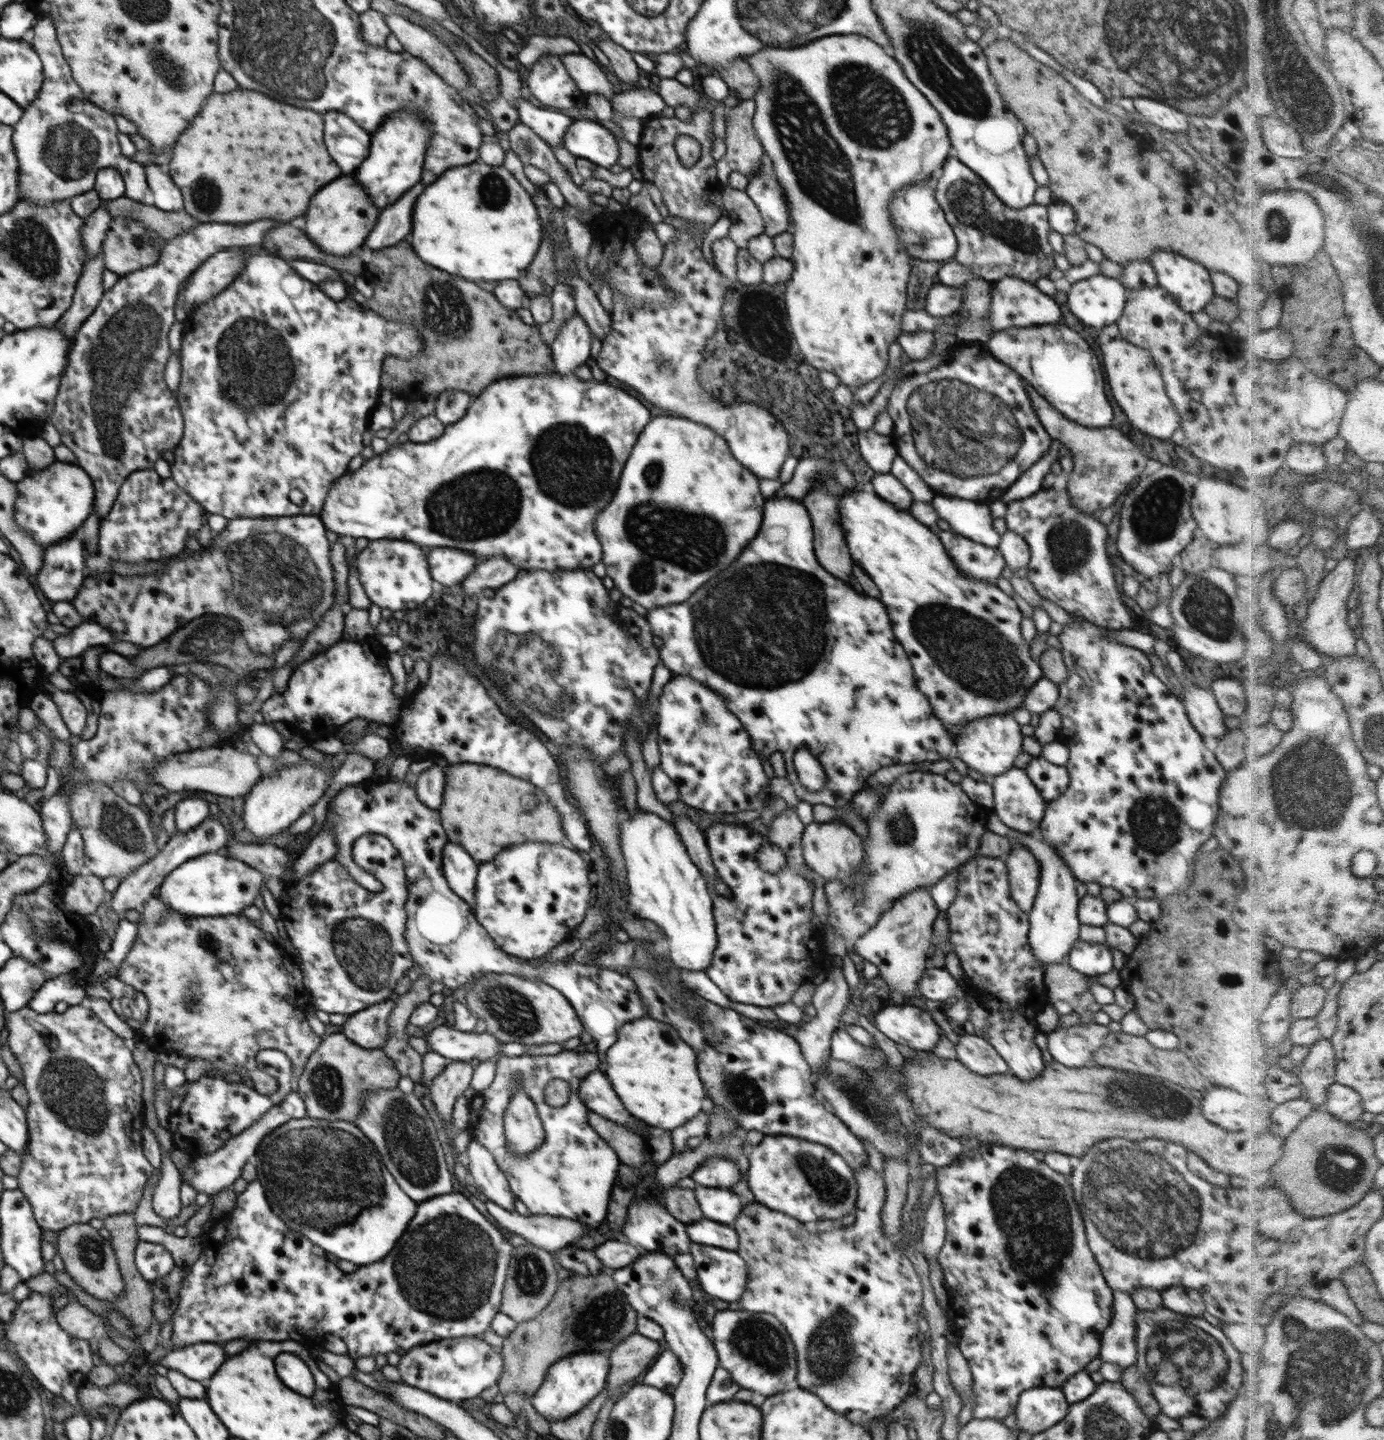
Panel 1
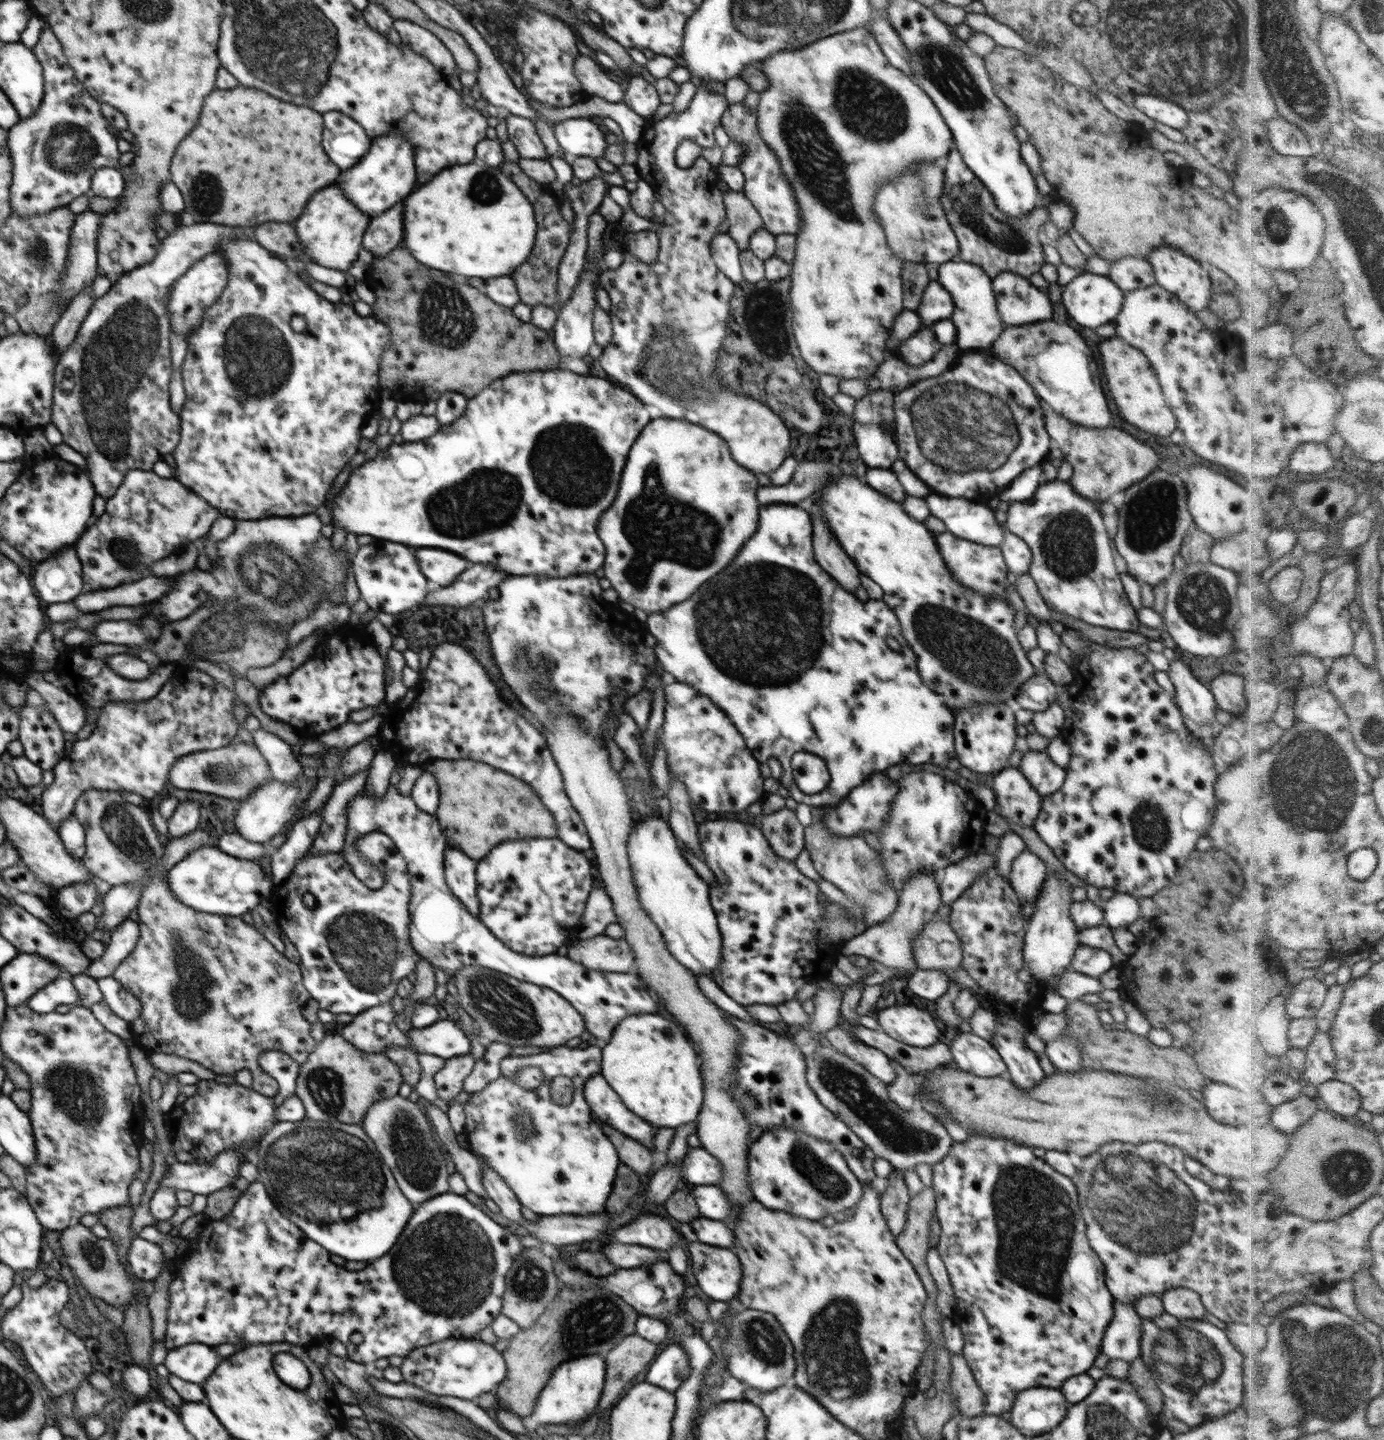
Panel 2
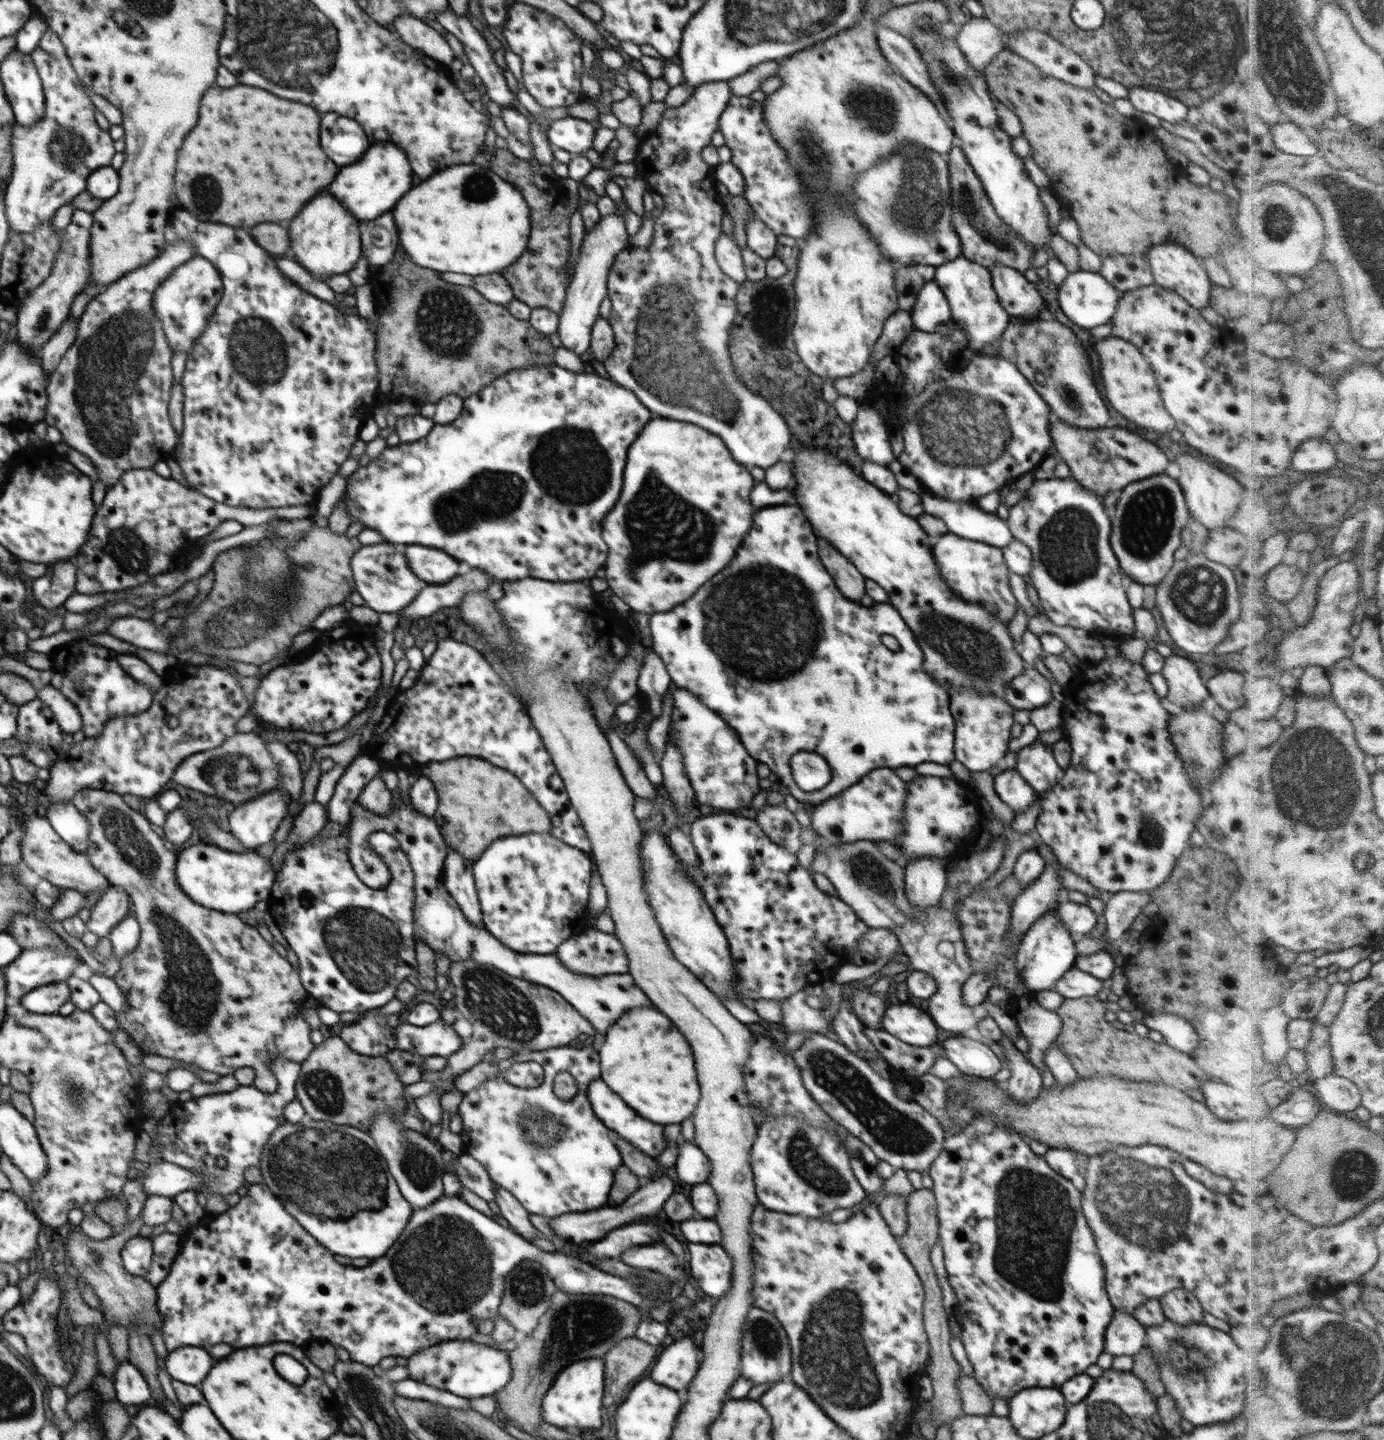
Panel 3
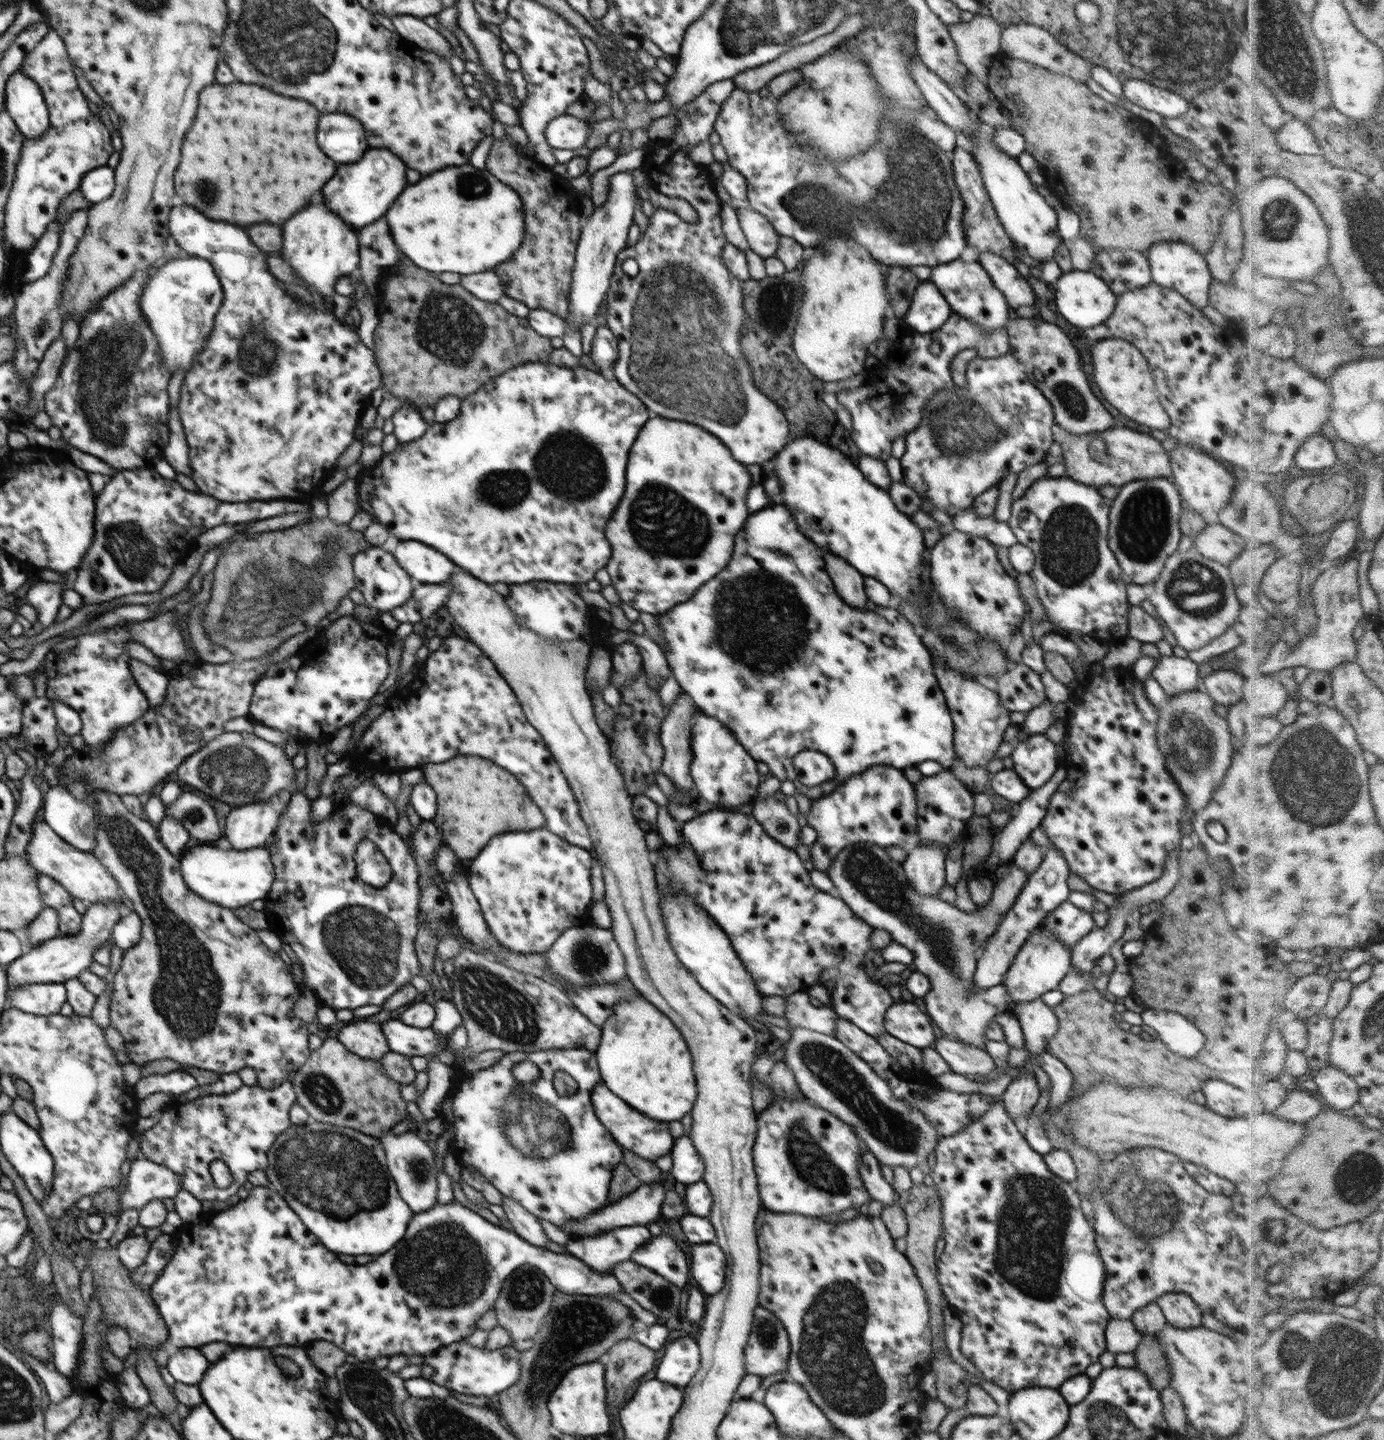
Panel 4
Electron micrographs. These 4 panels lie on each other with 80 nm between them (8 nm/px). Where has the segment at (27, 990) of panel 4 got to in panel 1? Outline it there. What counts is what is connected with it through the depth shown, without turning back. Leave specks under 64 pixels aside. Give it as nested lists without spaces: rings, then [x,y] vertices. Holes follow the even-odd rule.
[[[72,973],[59,974],[48,979],[34,994],[28,1007],[36,1013],[52,1013],[60,1001],[68,1003],[68,1006],[85,1004],[87,1001],[84,988],[78,985]]]

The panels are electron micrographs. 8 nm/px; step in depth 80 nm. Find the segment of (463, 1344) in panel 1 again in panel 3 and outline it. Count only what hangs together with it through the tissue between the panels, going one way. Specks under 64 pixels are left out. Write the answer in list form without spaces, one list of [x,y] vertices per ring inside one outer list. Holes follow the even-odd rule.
[[[476,1339],[439,1343],[415,1352],[407,1359],[410,1379],[423,1382],[438,1390],[446,1390],[465,1399],[494,1396],[512,1378],[508,1352],[477,1343]]]

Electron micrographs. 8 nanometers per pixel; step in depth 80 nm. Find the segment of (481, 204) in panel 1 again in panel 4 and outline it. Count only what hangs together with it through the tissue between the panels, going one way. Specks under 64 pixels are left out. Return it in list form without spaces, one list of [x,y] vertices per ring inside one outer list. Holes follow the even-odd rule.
[[[472,165],[445,167],[408,186],[386,214],[400,255],[406,255],[418,268],[430,272],[474,274],[492,270],[506,262],[521,247],[525,235],[525,210],[518,193],[490,171]]]

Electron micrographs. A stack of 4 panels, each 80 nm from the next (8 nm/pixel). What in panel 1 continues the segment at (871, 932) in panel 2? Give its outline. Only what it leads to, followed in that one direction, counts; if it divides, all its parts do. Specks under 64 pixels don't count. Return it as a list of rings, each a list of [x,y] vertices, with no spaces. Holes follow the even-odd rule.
[[[917,888],[900,896],[883,913],[866,934],[857,939],[851,950],[878,967],[878,975],[889,987],[904,997],[918,992],[918,981],[929,968],[929,951],[933,946],[932,926],[938,918],[938,907],[929,888]]]

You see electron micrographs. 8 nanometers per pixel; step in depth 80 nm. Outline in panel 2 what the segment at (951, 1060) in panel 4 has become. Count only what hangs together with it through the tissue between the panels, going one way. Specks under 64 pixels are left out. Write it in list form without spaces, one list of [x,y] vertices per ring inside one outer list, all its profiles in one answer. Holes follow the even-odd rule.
[[[959,1032],[951,1042],[949,1050],[954,1064],[970,1074],[995,1077],[1007,1070],[991,1042],[974,1033]]]

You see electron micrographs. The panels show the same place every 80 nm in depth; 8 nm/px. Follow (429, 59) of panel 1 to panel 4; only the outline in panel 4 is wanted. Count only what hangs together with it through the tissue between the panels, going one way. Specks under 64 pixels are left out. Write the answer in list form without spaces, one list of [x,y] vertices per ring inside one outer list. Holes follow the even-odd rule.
[[[400,14],[393,16],[391,20],[394,23],[394,30],[402,39],[414,44],[416,48],[419,47],[442,58],[450,59],[451,44],[434,28],[426,25],[422,19],[408,14]]]

